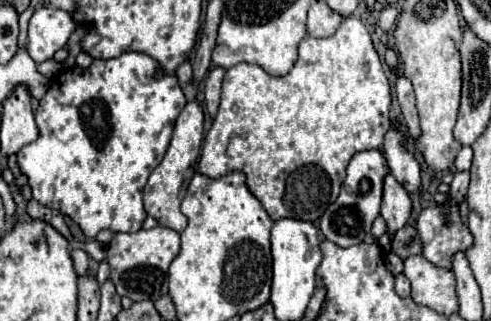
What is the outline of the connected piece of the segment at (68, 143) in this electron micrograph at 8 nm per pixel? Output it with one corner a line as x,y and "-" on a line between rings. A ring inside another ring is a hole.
125,53
121,57
115,57
115,59
95,59
87,69
69,69
69,71
63,71
59,73
51,85
49,85
49,91
45,93
45,97
39,101
39,107
35,111
35,121
37,121
37,127
39,127
39,137
25,145
19,153
17,153
17,165
21,169
21,173
27,177
29,181
29,187
33,191
33,199
37,203
41,203
43,207
49,207
49,209
55,209
63,215
69,215
83,231
85,237
89,239
95,239
95,235
101,231
101,229
111,229
115,233
129,233
129,231
139,231
143,227
143,221
147,219
147,213
143,209
143,187
147,183
147,177
151,175
151,171
161,163
167,147
169,147
169,141
171,141
171,133
173,133
173,125
175,125
175,119
177,115
181,113
181,109
185,107
185,95
179,87
179,81
177,81
177,75
161,75
157,77
157,71
161,71
161,65
155,61
155,59
149,59
149,55
141,55
141,53

